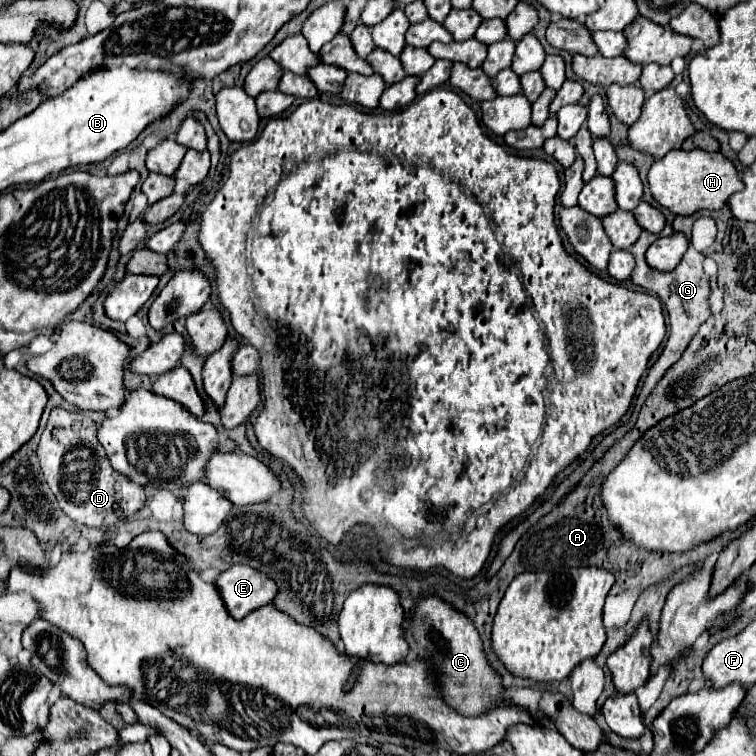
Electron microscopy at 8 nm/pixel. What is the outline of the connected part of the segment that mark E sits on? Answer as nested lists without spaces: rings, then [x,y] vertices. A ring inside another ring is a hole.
[[[235,564],[221,572],[215,584],[235,620],[245,618],[261,606],[273,604],[273,596],[277,596],[277,584],[273,584],[273,580],[269,580],[263,572],[257,572],[245,564]]]

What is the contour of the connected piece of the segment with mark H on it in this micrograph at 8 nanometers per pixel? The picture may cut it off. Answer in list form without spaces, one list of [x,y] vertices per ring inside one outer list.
[[[693,148],[693,150],[673,150],[673,152],[667,152],[661,160],[655,160],[651,170],[649,170],[649,186],[651,186],[651,192],[653,196],[657,198],[657,202],[665,208],[669,208],[673,214],[693,214],[697,210],[719,210],[723,208],[723,204],[729,200],[729,196],[733,192],[739,192],[745,184],[741,184],[741,176],[735,168],[735,164],[723,156],[721,152],[705,152],[701,148]]]

